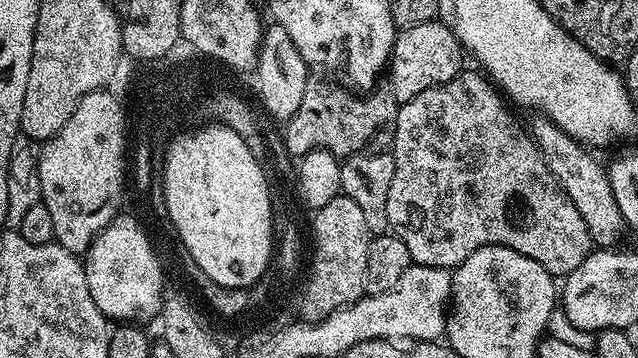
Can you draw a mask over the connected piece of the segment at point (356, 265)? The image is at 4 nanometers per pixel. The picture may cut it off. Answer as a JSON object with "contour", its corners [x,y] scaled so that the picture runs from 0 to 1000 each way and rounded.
{"contour":[[[530,542],[519,570],[506,570],[503,587],[495,589],[491,606],[491,642],[497,651],[497,701],[491,709],[491,757],[484,765],[484,791],[478,799],[478,866],[480,880],[502,894],[513,885],[519,872],[536,866],[549,844],[560,844],[571,832],[575,813],[572,785],[575,782],[575,693],[582,662],[575,637],[575,612],[563,584],[563,570],[550,559],[541,542]]]}

